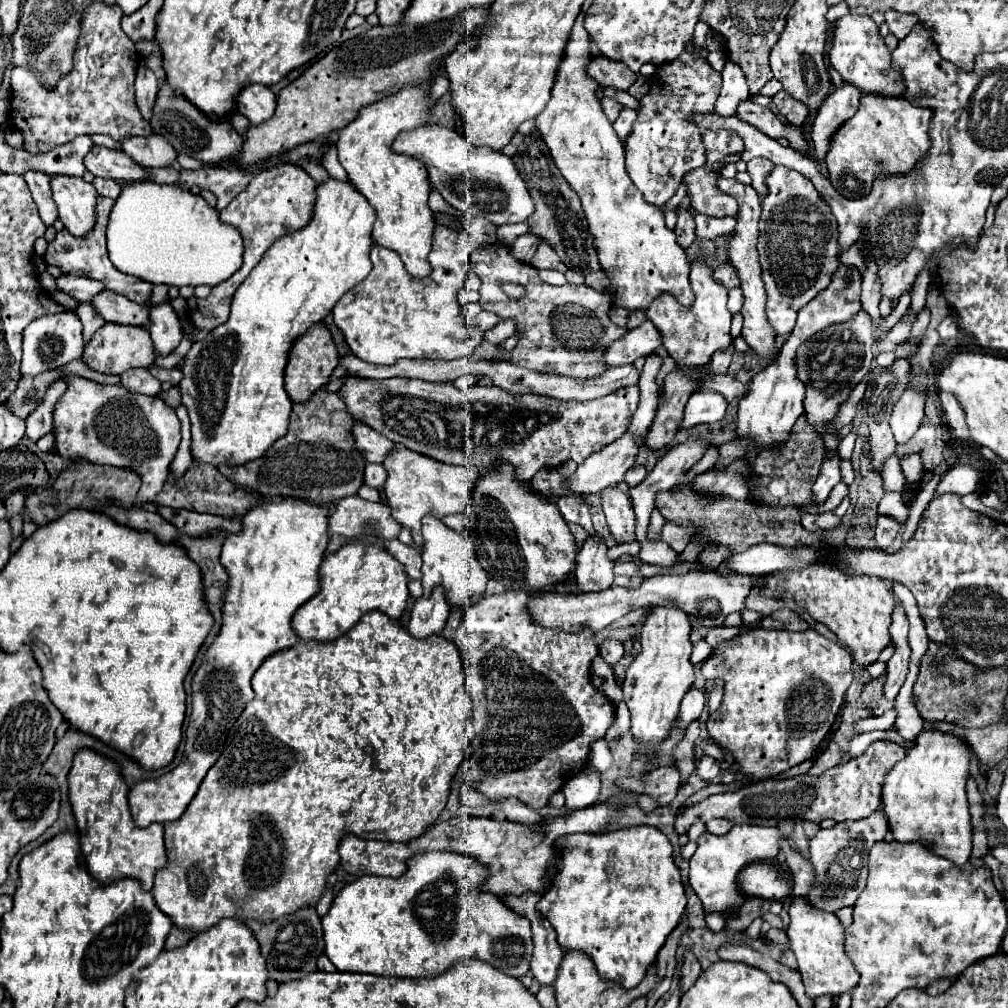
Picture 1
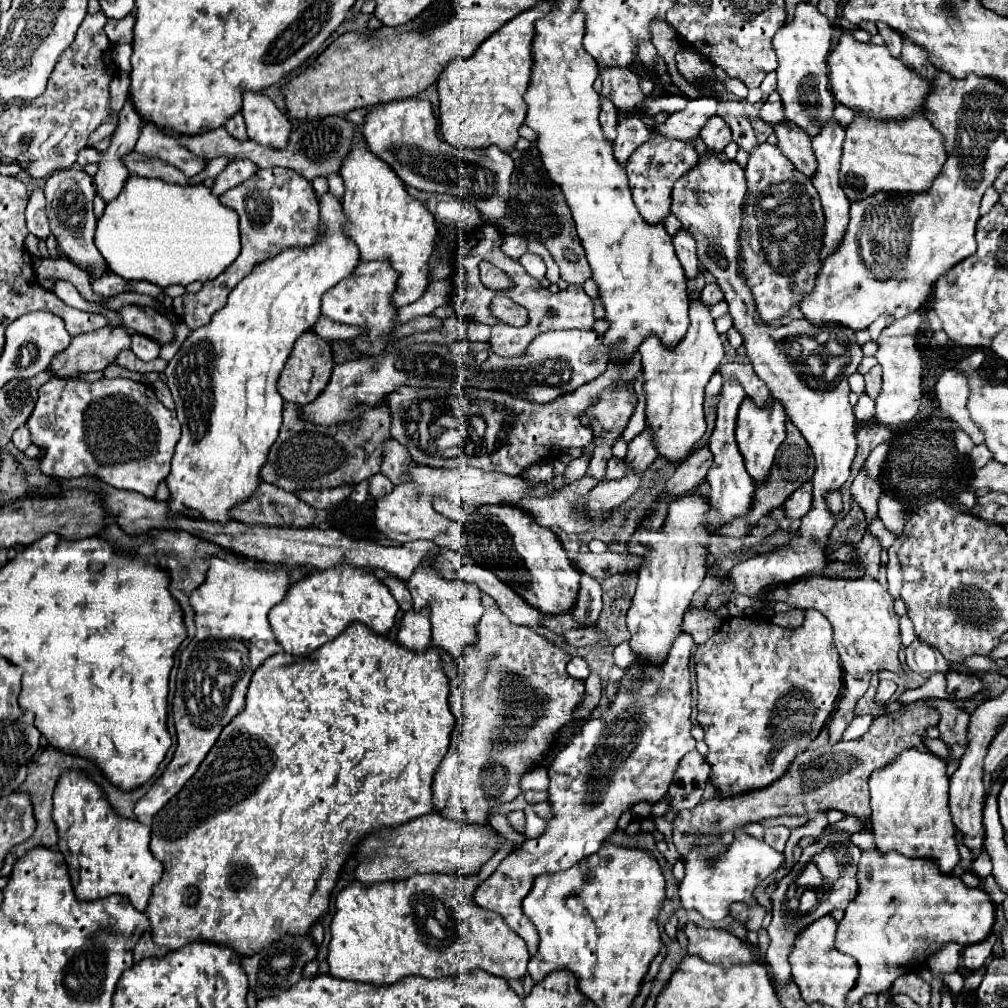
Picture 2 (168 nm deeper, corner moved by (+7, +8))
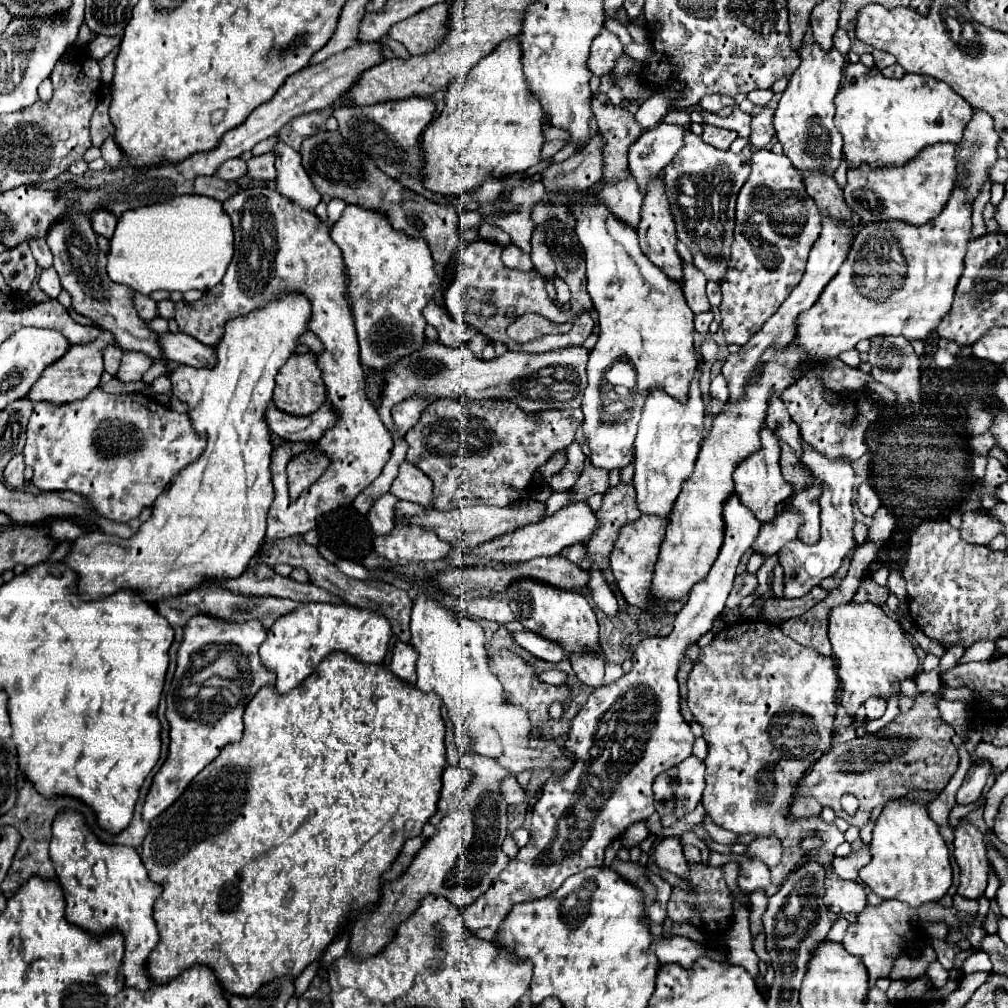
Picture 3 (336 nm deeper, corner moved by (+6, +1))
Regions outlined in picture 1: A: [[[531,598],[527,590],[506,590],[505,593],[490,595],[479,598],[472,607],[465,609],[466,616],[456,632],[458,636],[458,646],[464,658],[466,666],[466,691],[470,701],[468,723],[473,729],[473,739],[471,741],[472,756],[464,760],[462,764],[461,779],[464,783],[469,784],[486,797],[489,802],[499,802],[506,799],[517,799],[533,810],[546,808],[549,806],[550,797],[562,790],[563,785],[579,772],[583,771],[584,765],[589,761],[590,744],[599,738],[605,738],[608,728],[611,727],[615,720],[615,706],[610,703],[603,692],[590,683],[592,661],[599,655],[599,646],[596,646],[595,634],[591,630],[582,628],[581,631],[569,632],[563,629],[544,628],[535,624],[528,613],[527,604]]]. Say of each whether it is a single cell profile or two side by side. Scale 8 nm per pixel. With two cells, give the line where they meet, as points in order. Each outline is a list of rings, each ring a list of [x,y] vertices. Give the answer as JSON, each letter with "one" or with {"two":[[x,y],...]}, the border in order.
{"A":"one"}

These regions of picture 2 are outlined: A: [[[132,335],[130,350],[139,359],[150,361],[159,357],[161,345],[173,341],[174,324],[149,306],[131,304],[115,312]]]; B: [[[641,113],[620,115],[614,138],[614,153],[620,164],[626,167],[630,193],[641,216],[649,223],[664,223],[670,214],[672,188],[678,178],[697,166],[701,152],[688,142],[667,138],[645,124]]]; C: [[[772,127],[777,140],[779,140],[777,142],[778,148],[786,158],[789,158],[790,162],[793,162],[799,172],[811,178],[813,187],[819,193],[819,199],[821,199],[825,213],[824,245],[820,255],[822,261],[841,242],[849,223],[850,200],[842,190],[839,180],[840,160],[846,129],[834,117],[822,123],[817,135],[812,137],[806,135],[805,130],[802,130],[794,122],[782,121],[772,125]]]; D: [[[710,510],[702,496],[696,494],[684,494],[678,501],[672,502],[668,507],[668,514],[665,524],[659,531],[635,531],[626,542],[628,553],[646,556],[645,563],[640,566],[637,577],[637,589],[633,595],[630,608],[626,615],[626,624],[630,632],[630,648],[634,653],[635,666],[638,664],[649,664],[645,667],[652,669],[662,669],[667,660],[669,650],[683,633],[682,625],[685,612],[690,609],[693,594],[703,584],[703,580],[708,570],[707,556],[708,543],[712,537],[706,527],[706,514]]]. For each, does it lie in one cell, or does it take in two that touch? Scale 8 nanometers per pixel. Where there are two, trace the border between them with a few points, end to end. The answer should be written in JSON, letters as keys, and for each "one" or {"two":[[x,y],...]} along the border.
{"A":{"two":[[131,334],[133,332],[142,333],[152,337],[161,344]]},"B":{"two":[[651,127],[648,137],[629,155],[625,165]]},"C":{"two":[[811,137],[811,148],[816,160],[816,167],[811,178]]},"D":"one"}

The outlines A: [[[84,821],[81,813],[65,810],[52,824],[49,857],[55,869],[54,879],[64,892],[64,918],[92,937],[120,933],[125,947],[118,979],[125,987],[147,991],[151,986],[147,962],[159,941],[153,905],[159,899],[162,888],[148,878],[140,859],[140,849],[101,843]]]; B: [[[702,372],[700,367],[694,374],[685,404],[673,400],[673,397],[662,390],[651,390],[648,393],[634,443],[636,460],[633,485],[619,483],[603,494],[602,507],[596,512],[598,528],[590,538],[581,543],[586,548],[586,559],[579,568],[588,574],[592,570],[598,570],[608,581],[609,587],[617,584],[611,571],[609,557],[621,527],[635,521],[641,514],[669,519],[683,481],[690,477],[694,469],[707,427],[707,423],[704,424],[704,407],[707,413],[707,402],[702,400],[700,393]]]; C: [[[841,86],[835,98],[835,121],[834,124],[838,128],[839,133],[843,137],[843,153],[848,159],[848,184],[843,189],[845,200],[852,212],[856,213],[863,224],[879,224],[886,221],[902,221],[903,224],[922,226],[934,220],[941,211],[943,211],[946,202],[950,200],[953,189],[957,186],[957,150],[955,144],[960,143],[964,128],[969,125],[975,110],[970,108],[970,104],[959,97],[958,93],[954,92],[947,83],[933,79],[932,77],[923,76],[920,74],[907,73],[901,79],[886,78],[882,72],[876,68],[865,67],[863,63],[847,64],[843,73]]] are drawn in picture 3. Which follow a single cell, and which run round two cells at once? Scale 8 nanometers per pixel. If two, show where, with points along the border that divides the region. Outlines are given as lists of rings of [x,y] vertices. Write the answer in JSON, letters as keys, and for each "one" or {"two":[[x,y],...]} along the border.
{"A":"one","B":{"two":[[633,485],[634,504],[640,514]]},"C":{"two":[[954,144],[944,142],[926,146],[913,159],[899,166],[859,164],[848,170]]}}

